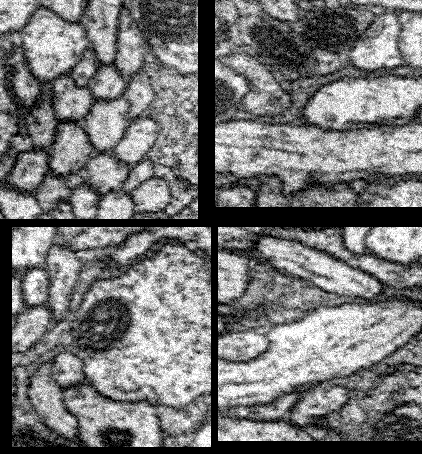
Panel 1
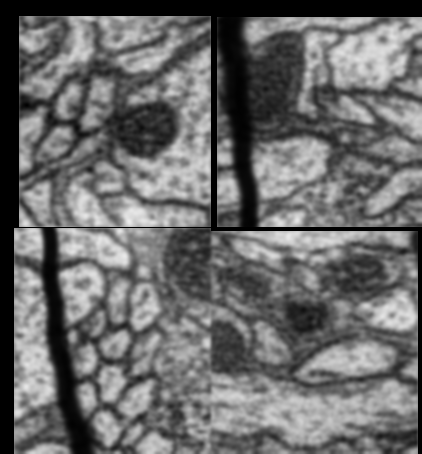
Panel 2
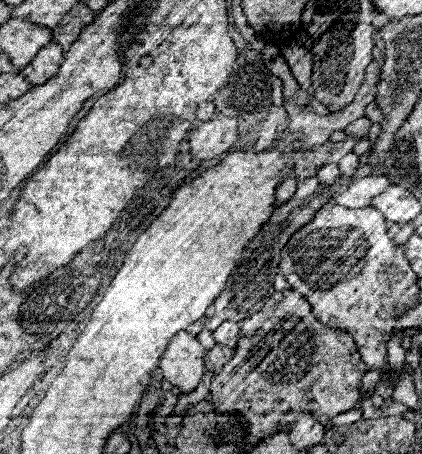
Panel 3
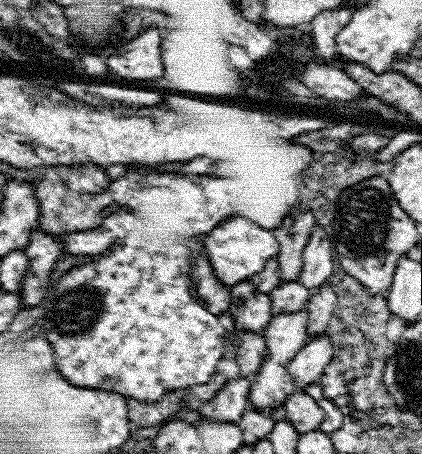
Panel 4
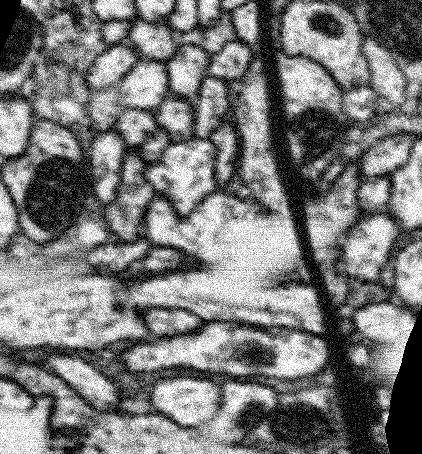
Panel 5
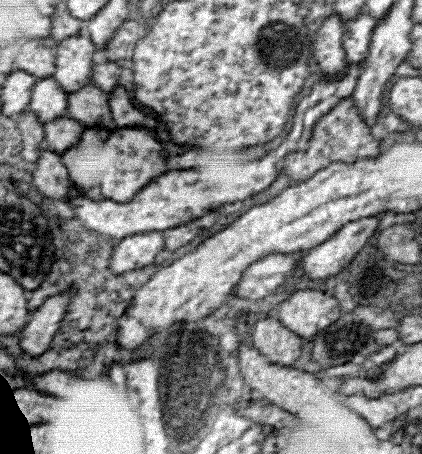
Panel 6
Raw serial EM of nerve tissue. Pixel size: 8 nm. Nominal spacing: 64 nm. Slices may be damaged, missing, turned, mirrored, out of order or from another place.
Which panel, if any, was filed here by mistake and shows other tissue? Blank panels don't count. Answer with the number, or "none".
3

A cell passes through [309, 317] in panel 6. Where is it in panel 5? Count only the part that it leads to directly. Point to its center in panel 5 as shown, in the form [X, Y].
[244, 402]

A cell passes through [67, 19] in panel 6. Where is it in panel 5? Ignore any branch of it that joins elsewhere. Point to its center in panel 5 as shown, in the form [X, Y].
[223, 29]

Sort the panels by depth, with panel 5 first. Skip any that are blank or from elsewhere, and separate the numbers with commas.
5, 1, 4, 2, 6

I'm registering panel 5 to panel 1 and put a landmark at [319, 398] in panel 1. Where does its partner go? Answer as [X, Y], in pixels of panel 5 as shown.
[120, 256]

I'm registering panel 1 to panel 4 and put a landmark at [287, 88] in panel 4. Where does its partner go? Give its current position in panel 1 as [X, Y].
[320, 291]

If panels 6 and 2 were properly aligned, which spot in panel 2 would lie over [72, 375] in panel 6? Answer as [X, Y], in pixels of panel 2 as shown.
[373, 141]

